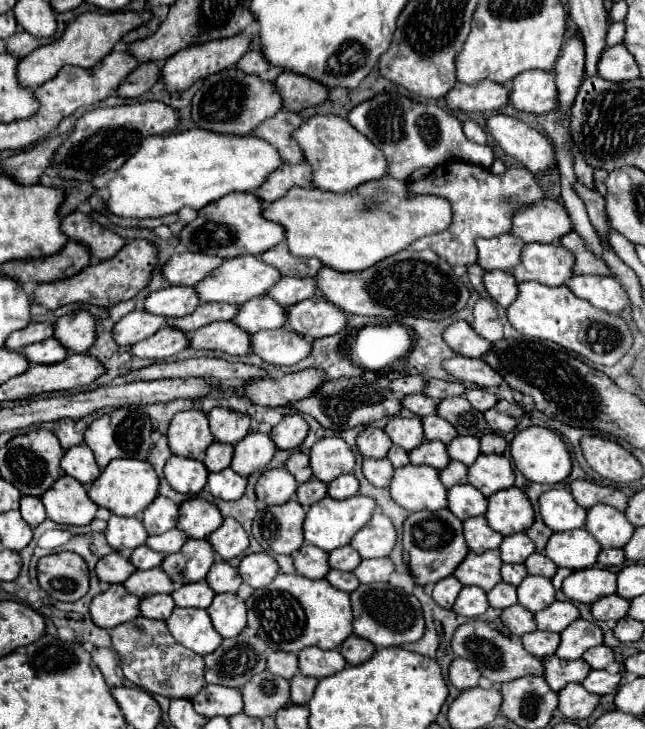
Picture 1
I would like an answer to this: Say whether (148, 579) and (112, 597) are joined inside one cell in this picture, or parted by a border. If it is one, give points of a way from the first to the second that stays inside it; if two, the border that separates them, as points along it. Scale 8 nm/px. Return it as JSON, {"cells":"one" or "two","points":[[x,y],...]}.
{"cells":"two","points":[[123,583],[123,586],[125,586],[125,588],[131,594],[134,594],[135,596],[138,596],[141,599]]}

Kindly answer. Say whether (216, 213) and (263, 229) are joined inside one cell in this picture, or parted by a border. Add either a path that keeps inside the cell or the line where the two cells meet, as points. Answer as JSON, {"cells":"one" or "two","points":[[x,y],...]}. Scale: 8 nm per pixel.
{"cells":"one","points":[[262,231]]}

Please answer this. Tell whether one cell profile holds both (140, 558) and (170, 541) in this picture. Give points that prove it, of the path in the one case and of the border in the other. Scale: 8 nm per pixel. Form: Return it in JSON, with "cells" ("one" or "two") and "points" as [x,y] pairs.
{"cells":"two","points":[[145,543],[147,546],[149,546],[149,548],[155,549],[157,552],[160,553],[163,552],[163,554],[166,555]]}

